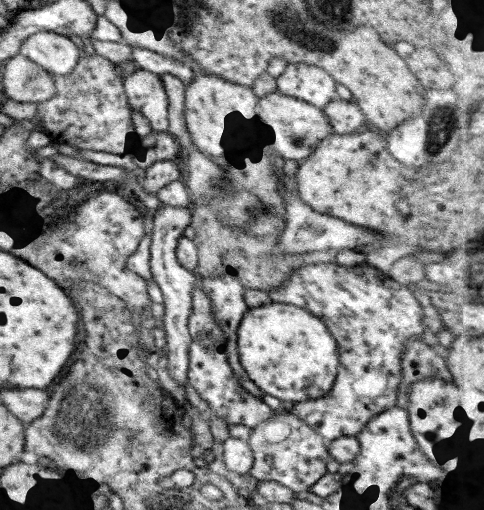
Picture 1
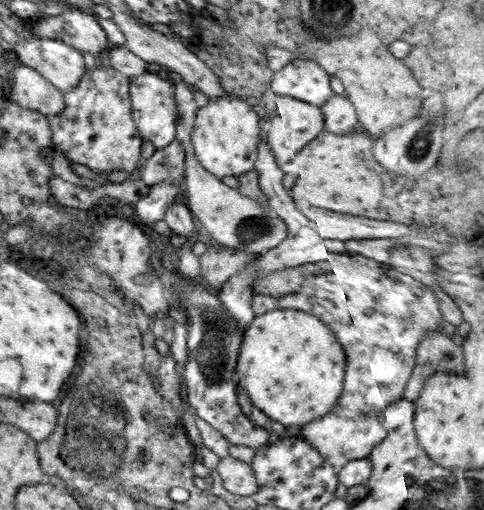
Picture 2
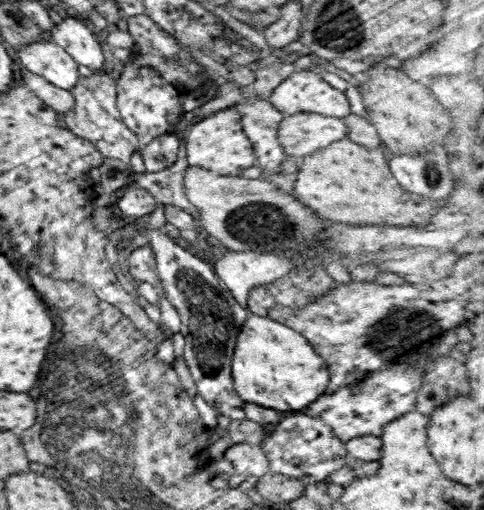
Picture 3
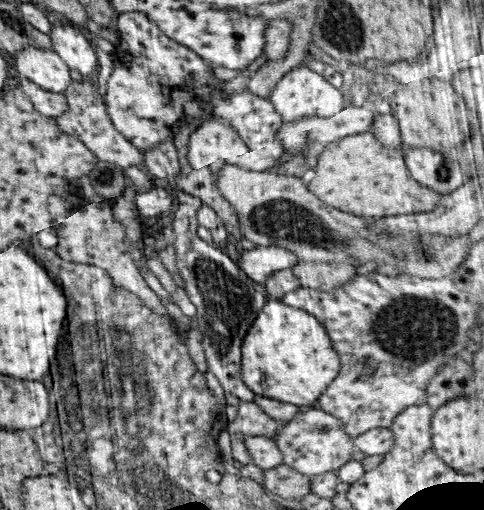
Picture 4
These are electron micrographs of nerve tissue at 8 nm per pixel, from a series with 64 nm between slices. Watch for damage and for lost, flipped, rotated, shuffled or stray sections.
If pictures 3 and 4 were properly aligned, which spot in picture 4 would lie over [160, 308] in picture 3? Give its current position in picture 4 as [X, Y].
[177, 300]

